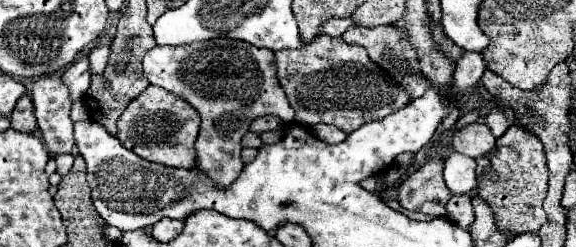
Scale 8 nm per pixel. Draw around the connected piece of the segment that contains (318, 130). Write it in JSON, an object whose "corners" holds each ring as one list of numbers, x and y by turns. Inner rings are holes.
{"corners":[[317,124,317,126,313,128,313,134,315,134,319,140,329,142,329,144,339,144,339,142,343,142,345,136,347,136,343,130,339,130,339,128,335,128,335,126,329,126,329,124]]}

